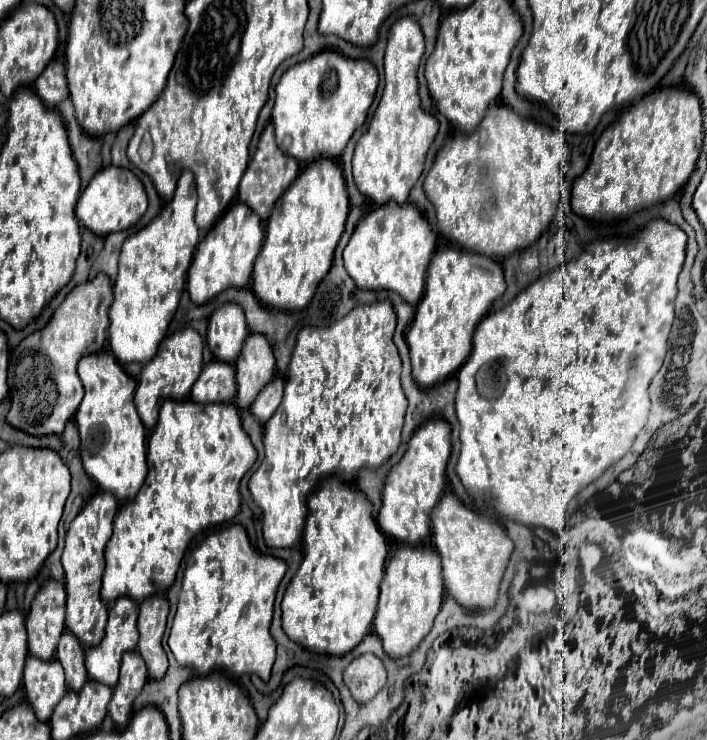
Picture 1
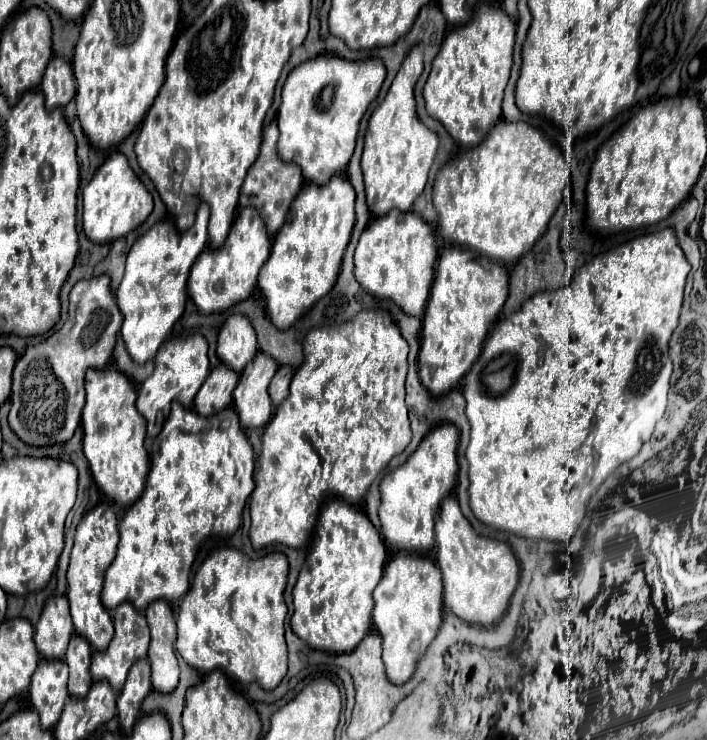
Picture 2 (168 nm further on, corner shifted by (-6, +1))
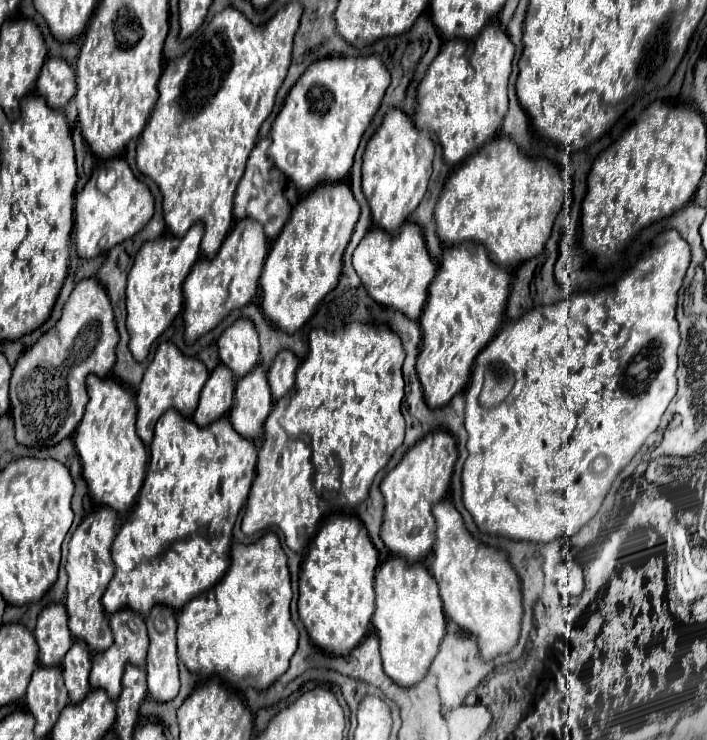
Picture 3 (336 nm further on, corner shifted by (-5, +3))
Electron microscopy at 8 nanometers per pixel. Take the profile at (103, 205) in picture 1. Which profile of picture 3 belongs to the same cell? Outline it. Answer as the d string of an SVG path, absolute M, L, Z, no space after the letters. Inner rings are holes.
M124 159L106 161L106 167L112 167L118 175L116 187L110 193L100 193L96 189L96 175L92 175L86 187L76 195L76 229L74 229L74 243L80 257L96 257L100 253L100 239L106 237L106 247L114 247L124 239L136 235L152 217L154 213L154 197L150 189L140 183L134 173L130 171Z

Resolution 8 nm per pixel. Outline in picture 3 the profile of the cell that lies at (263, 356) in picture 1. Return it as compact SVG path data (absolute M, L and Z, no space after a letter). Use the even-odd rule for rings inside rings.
M258 365L254 371L244 375L244 379L236 381L234 403L228 419L240 435L254 439L256 435L260 435L272 403L274 401L268 387L266 371Z

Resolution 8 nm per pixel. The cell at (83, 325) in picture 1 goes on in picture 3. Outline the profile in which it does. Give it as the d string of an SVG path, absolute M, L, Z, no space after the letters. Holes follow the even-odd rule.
M94 277L78 281L62 311L60 321L48 333L44 333L30 349L26 349L14 365L14 373L10 379L10 415L14 419L16 441L22 445L50 447L70 437L84 415L86 375L88 373L100 377L110 375L116 361L116 343L118 343L118 331L116 331L116 321L106 289Z

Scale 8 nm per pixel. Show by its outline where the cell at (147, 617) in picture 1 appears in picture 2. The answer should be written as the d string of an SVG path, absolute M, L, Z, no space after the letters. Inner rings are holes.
M153 601L147 609L147 623L151 629L149 663L153 691L171 693L179 681L179 665L175 657L175 617L167 601Z

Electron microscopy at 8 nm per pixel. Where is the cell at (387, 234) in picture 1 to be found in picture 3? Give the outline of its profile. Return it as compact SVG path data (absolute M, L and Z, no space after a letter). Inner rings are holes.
M406 221L398 227L396 233L384 233L378 227L370 229L354 249L352 265L374 301L396 309L410 319L418 319L422 315L428 297L428 285L436 275L436 265L426 249L424 233L418 223Z

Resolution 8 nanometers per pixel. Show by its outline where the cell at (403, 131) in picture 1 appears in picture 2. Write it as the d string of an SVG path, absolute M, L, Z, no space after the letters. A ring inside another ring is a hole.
M413 47L407 59L403 61L395 81L383 103L371 115L367 133L361 169L365 177L365 195L369 211L377 217L389 213L391 209L411 211L415 199L423 193L429 169L433 165L439 137L429 127L425 127L415 113L413 87L423 71L423 47Z

